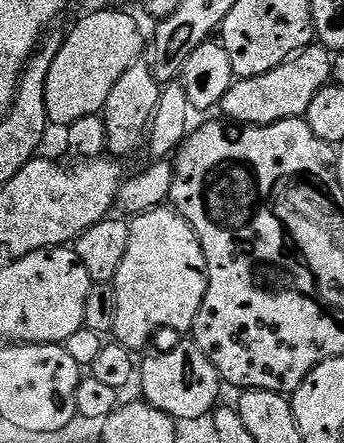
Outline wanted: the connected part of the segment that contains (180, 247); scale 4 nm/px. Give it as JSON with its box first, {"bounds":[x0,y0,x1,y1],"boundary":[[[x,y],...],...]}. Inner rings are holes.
{"bounds":[113,208,206,352],"boundary":[[[174,208],[134,215],[129,222],[129,248],[113,283],[117,292],[114,341],[138,352],[158,330],[190,331],[205,300],[206,268],[205,252],[193,228]]]}

